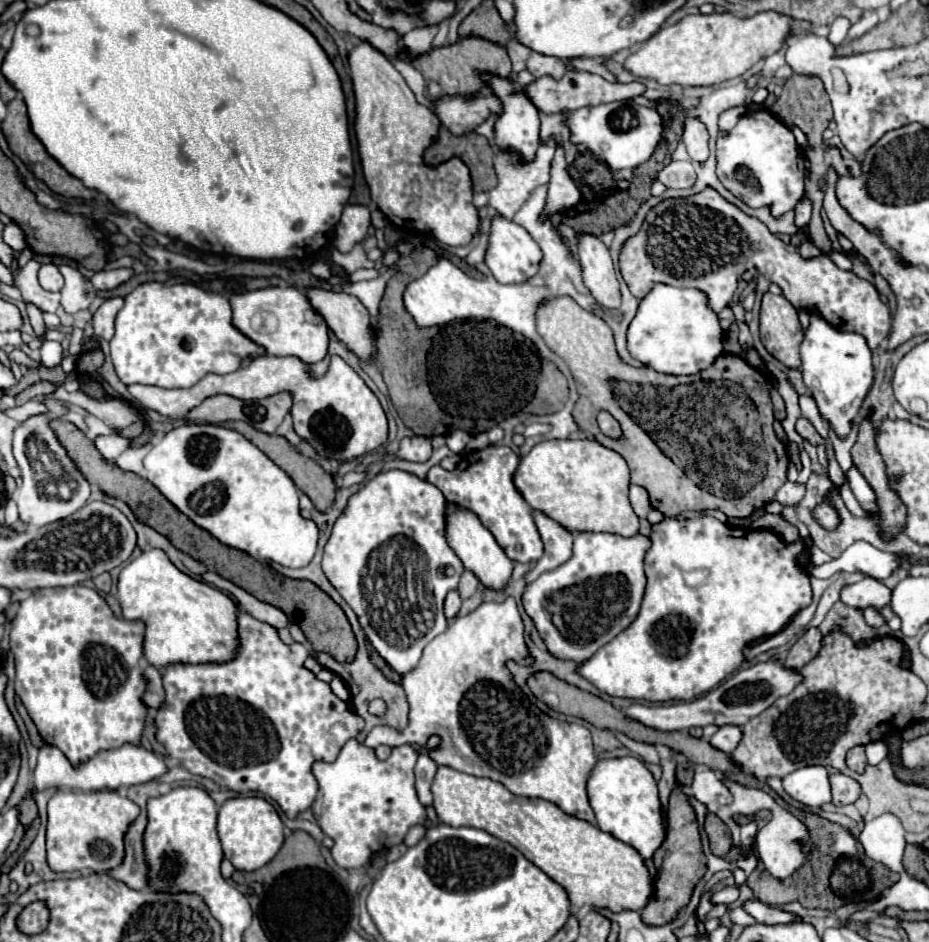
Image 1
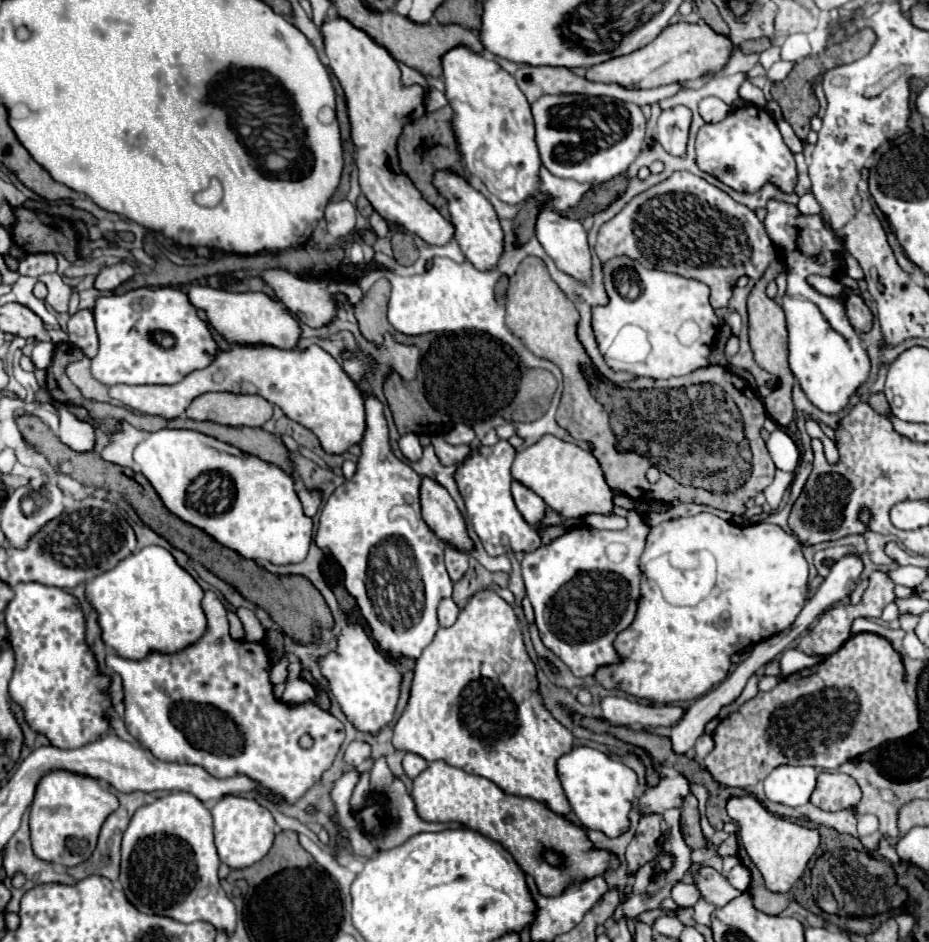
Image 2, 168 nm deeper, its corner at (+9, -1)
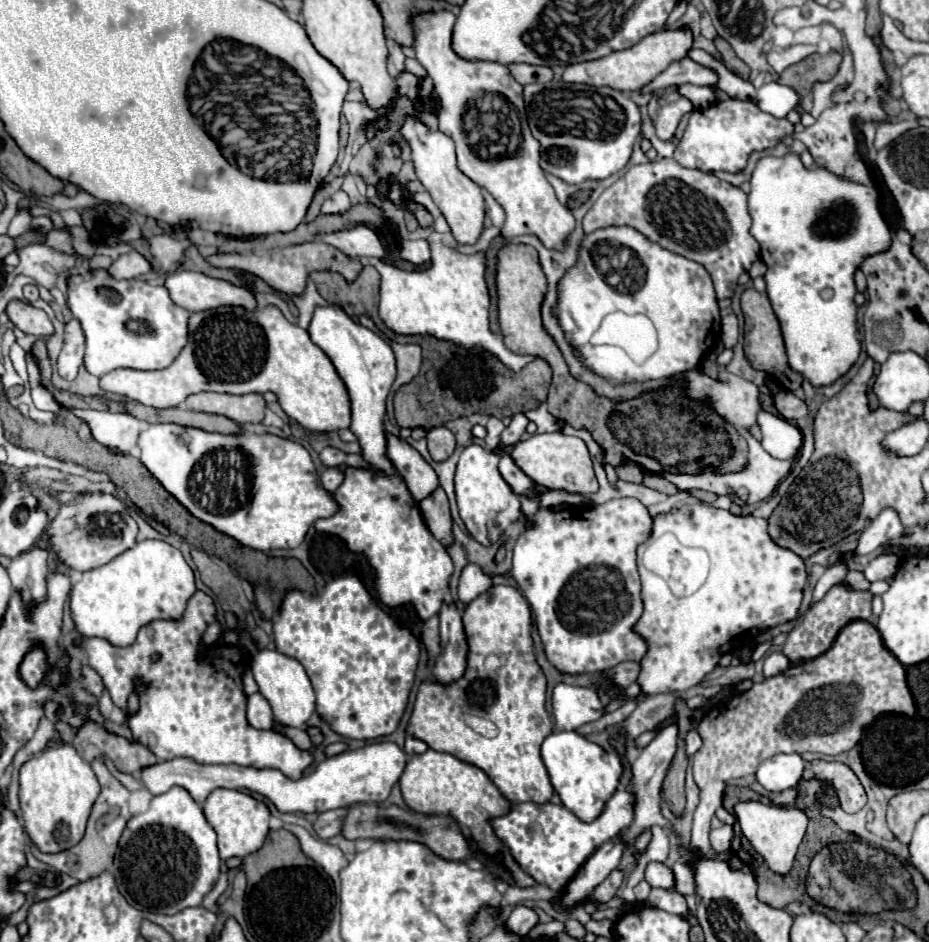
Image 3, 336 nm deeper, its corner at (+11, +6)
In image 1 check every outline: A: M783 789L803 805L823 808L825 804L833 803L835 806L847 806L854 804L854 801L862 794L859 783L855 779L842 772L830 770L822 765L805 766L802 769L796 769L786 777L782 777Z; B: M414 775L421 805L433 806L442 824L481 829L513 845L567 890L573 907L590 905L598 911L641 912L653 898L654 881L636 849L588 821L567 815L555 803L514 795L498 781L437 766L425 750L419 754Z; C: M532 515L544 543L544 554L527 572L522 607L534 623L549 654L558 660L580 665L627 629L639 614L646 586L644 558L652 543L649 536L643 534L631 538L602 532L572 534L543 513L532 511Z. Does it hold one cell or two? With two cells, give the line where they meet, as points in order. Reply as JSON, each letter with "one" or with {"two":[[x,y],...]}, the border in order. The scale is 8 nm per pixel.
{"A":{"two":[[829,772],[828,781],[832,801]]},"B":{"two":[[438,766],[430,785],[433,805]]},"C":{"two":[[574,534],[570,557],[555,568],[541,572],[532,581],[525,584]]}}

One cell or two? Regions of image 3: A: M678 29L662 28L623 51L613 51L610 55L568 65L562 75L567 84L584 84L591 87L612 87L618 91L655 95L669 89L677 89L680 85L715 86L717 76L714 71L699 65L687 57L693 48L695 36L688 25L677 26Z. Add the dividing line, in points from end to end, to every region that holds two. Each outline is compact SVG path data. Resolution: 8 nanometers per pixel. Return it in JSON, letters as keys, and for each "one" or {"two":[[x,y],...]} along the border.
{"A":{"two":[[686,57],[684,56],[672,62],[638,90]]}}

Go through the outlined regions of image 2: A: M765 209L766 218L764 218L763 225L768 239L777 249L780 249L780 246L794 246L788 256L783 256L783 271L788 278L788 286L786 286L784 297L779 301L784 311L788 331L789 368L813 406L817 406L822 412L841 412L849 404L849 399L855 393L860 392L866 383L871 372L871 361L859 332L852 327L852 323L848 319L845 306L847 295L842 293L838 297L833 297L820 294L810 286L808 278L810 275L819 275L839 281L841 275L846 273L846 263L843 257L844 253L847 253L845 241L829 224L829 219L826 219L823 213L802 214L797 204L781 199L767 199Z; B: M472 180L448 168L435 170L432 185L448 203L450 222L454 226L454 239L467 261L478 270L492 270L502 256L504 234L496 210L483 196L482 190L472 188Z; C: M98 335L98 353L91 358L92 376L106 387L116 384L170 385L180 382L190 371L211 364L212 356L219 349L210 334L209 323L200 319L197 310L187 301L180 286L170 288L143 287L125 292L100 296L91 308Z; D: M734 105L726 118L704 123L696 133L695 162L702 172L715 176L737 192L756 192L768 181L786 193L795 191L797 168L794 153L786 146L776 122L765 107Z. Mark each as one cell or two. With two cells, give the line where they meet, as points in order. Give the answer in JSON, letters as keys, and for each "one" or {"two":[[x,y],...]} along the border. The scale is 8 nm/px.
{"A":"one","B":"one","C":"one","D":"one"}

